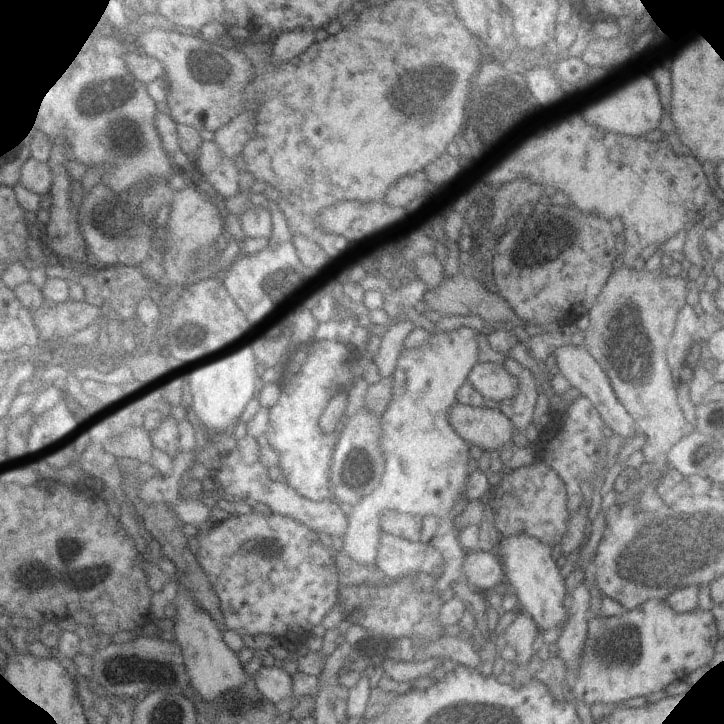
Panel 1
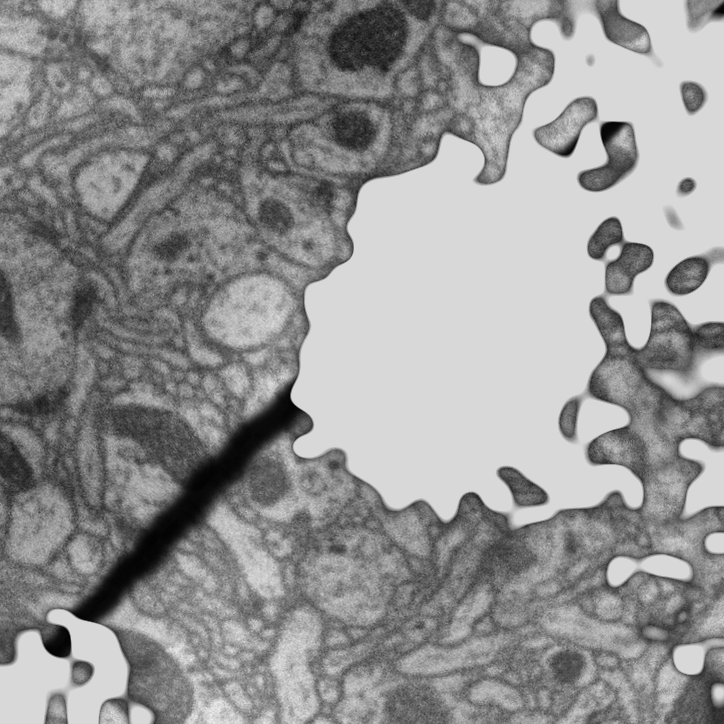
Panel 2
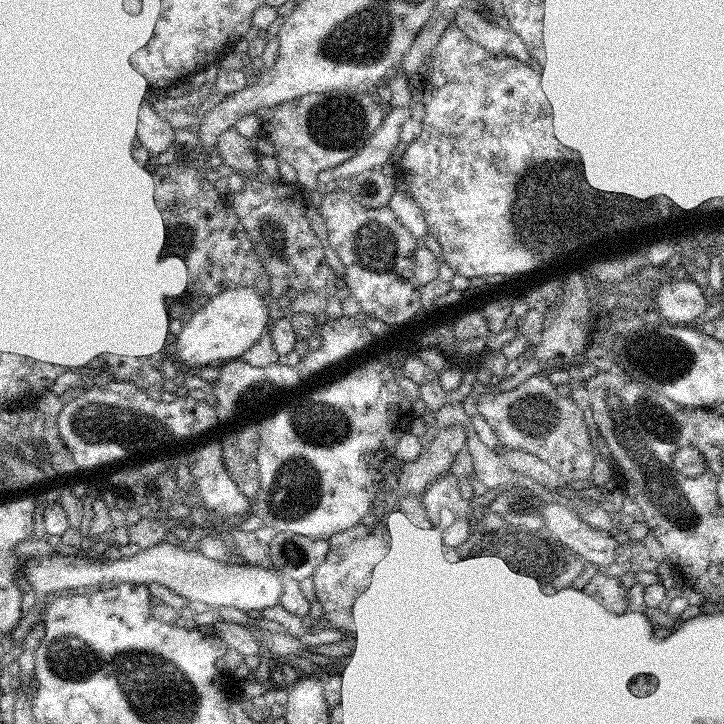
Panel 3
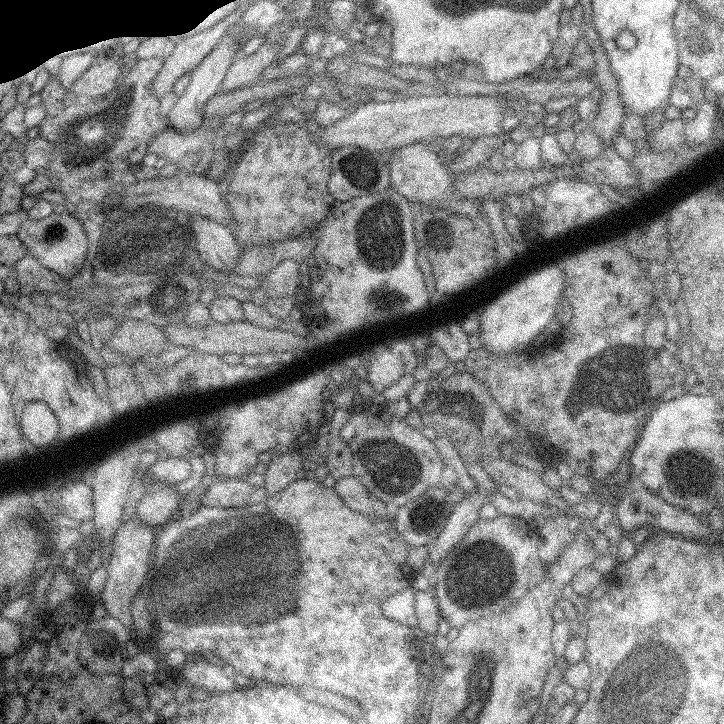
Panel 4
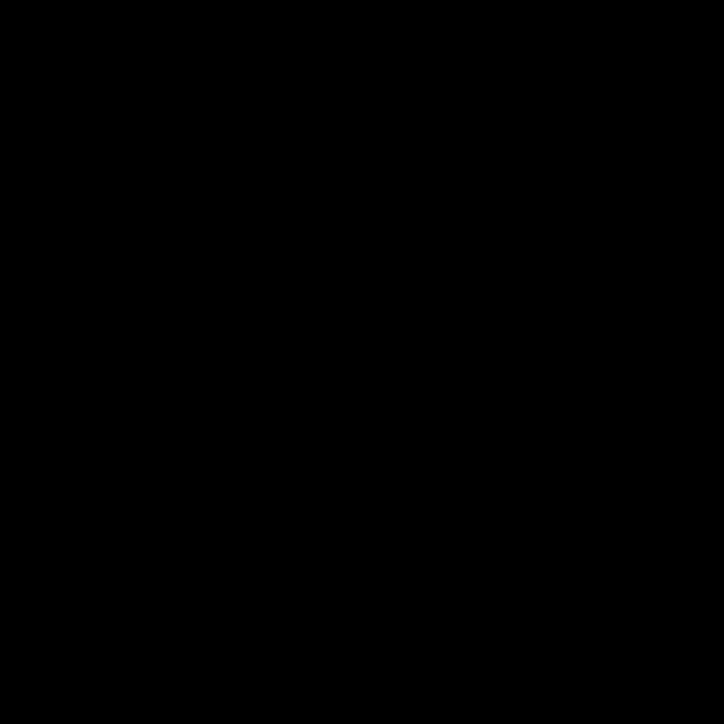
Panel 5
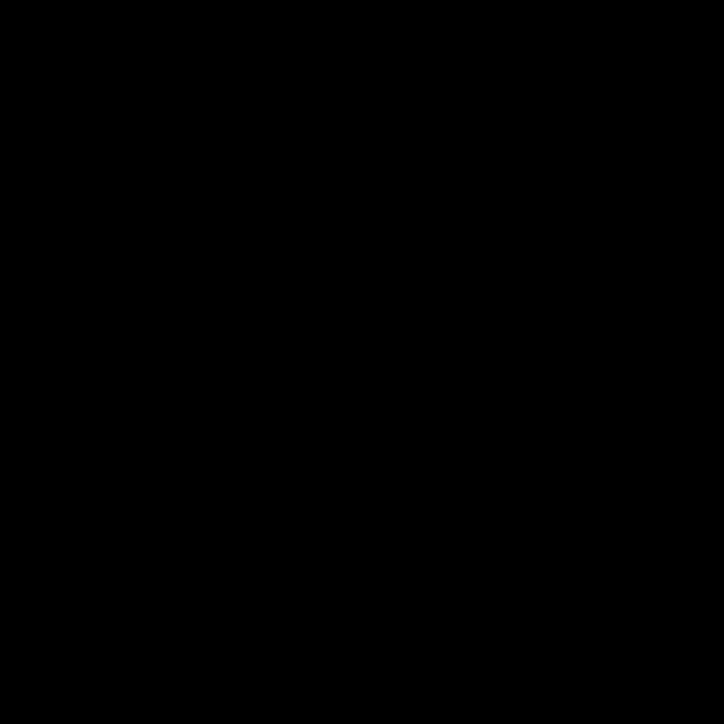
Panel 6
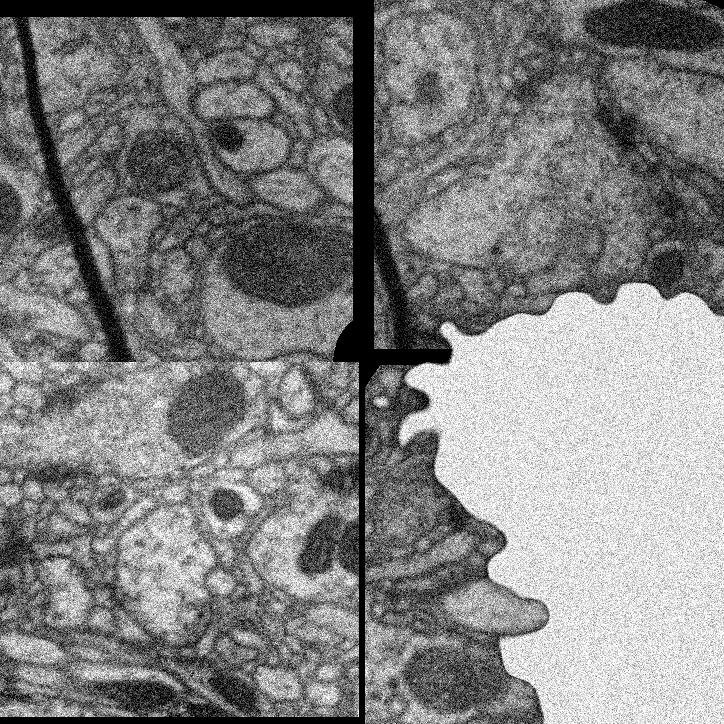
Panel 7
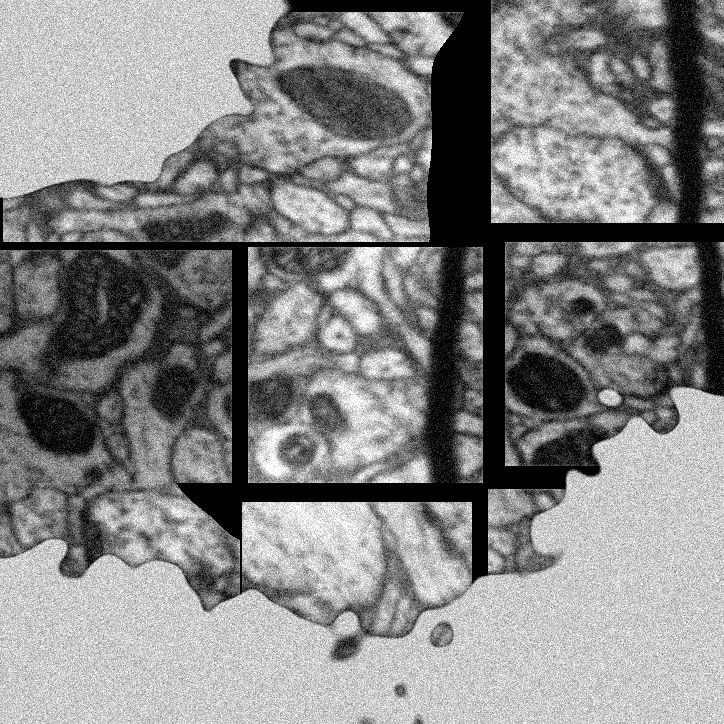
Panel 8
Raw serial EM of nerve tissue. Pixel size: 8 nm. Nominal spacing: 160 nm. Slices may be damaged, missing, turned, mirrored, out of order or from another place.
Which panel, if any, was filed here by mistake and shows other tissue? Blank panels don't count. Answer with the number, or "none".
8

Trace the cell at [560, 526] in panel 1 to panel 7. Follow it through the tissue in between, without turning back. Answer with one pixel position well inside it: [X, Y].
[334, 533]

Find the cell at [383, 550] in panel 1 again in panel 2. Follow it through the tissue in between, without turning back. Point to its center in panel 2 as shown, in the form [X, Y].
[261, 572]

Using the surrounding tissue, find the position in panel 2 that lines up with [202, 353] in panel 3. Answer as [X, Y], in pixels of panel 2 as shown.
[211, 349]

